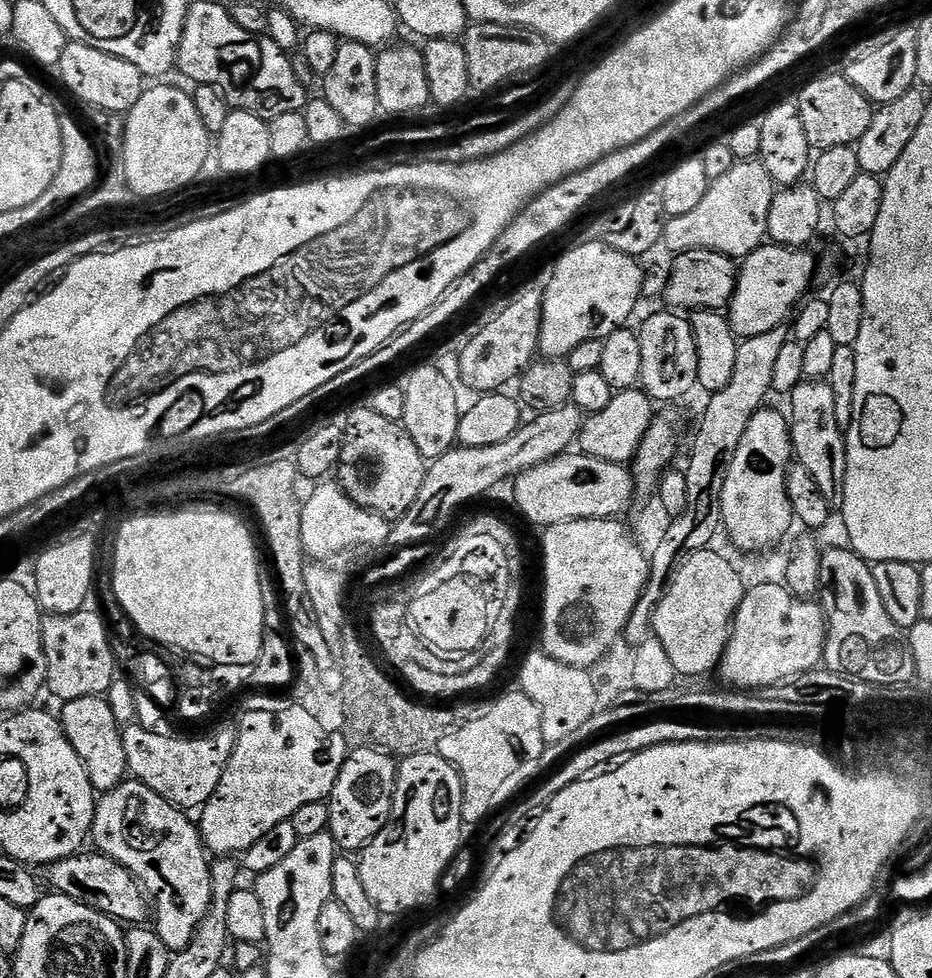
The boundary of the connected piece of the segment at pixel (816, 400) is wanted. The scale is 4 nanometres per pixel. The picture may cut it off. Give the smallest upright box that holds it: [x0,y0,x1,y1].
[790,378,848,506]

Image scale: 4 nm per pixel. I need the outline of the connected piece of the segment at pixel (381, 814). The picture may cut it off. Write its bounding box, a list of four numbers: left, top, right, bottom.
[326,748,397,854]

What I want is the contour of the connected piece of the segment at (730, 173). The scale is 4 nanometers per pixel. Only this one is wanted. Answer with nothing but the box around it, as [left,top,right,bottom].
[663,159,778,258]

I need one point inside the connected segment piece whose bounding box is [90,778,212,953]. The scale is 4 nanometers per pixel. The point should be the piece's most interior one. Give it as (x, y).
(157, 841)

